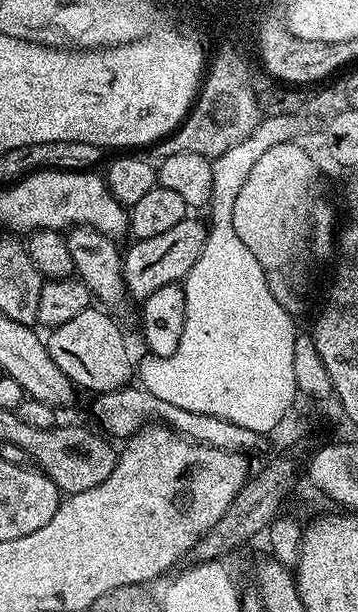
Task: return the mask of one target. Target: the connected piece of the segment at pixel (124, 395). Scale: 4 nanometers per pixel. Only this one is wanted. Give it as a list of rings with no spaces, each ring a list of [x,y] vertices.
[[[140,385],[121,387],[119,391],[105,391],[93,399],[96,400],[92,403],[92,415],[100,422],[99,430],[107,433],[113,440],[126,441],[141,427],[151,421],[159,421],[185,439],[193,439],[196,443],[205,443],[216,449],[248,453],[251,452],[251,447],[258,443],[258,436],[254,432],[234,425],[234,421],[210,417],[206,413],[190,413],[190,409],[178,409],[178,405],[170,405],[170,401],[161,401],[159,397],[154,397],[154,393],[145,391]]]

